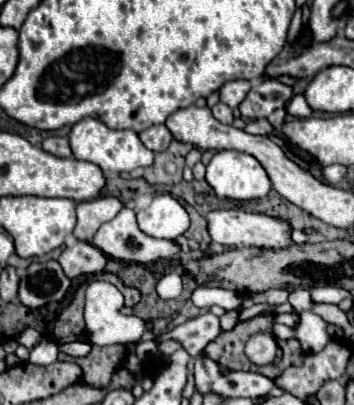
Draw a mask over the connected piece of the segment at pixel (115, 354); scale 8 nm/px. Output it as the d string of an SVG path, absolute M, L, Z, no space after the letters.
M111 345L111 347L93 347L89 355L75 359L65 353L59 353L61 361L75 361L83 369L83 383L91 387L107 387L113 373L121 367L125 361L127 347L125 345Z

